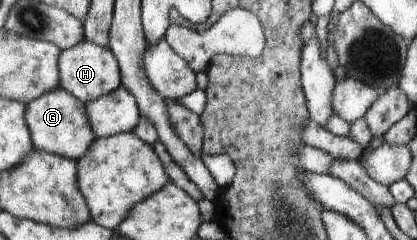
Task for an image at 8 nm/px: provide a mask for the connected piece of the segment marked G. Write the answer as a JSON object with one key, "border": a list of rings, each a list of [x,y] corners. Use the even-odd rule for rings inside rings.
{"border":[[[58,87],[25,105],[24,120],[35,148],[59,154],[72,160],[83,157],[95,137],[87,121],[86,107],[82,101]]]}

